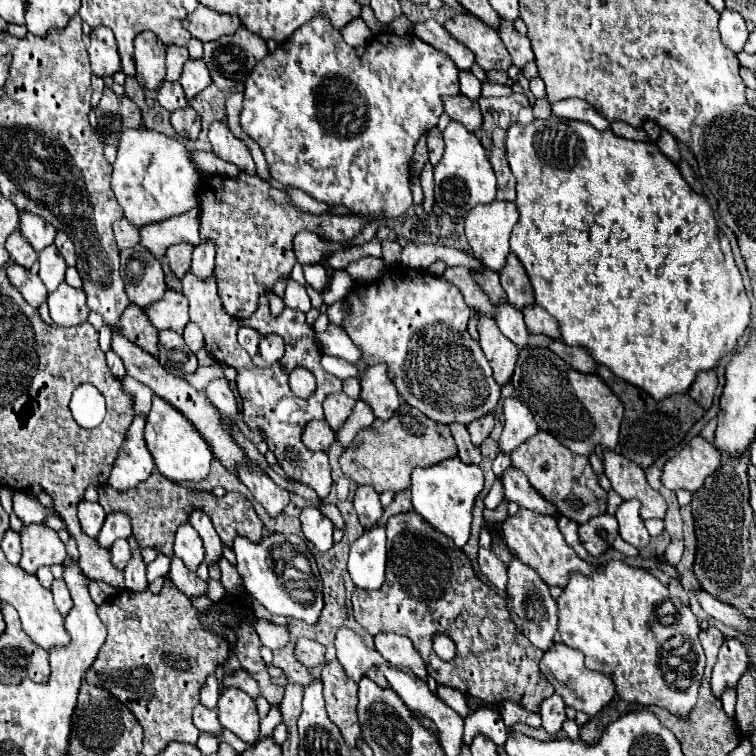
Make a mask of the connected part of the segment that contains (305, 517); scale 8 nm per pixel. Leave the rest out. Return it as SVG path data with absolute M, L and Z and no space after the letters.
M304 507L302 513L300 513L300 523L302 523L304 537L308 541L312 541L318 551L324 553L324 551L328 551L332 547L332 543L334 543L332 541L334 525L316 507Z

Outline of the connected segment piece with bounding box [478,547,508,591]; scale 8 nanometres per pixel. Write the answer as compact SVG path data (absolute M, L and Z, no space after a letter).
M480 547L480 551L478 551L478 565L480 565L480 571L486 575L486 579L494 587L498 587L500 591L504 591L506 581L508 581L508 577L506 577L506 565L494 555L492 549L482 549Z

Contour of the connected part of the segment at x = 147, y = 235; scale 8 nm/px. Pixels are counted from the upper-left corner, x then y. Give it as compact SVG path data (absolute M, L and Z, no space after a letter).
M194 207L192 211L166 219L164 223L148 223L148 227L140 229L140 243L150 249L158 259L164 257L166 249L172 243L188 241L196 245L200 241L200 209Z

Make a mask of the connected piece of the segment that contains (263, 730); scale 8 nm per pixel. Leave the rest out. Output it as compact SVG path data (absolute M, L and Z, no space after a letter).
M279 704L271 705L268 715L260 720L259 739L272 735L274 728L282 722L282 714Z

